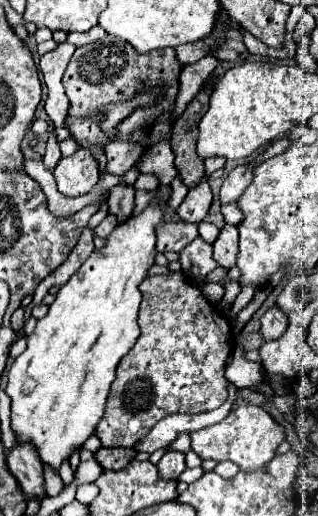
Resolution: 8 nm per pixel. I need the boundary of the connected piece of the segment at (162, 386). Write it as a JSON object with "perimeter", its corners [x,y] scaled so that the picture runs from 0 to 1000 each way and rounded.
{"perimeter":[[[566,529],[459,537],[440,548],[440,564],[440,653],[371,707],[365,734],[340,766],[333,800],[302,828],[302,847],[321,855],[321,866],[415,866],[522,804],[648,800],[686,793],[717,773],[717,738],[704,731],[704,711],[736,672],[736,653],[723,649],[730,638],[711,610],[692,610],[692,603],[667,595],[654,579]]]}

